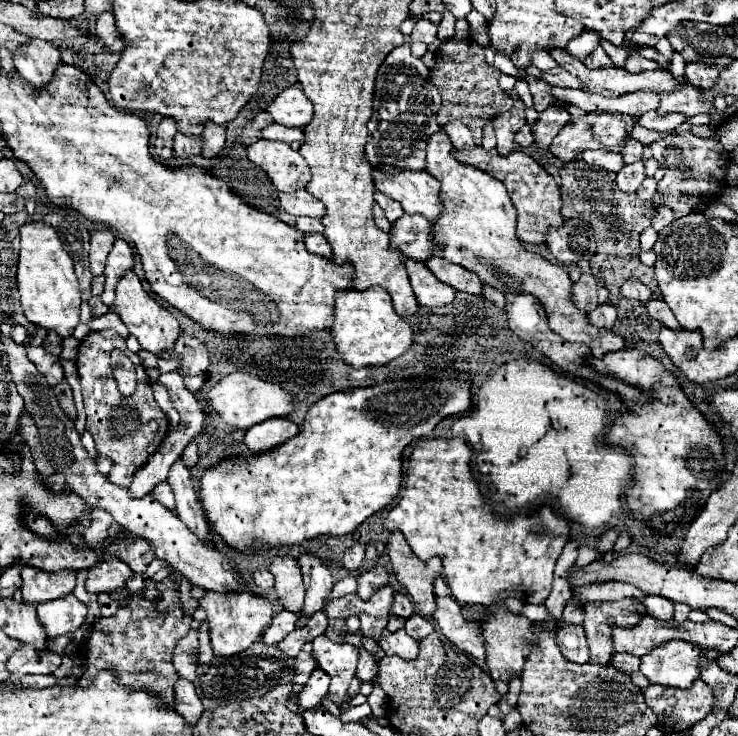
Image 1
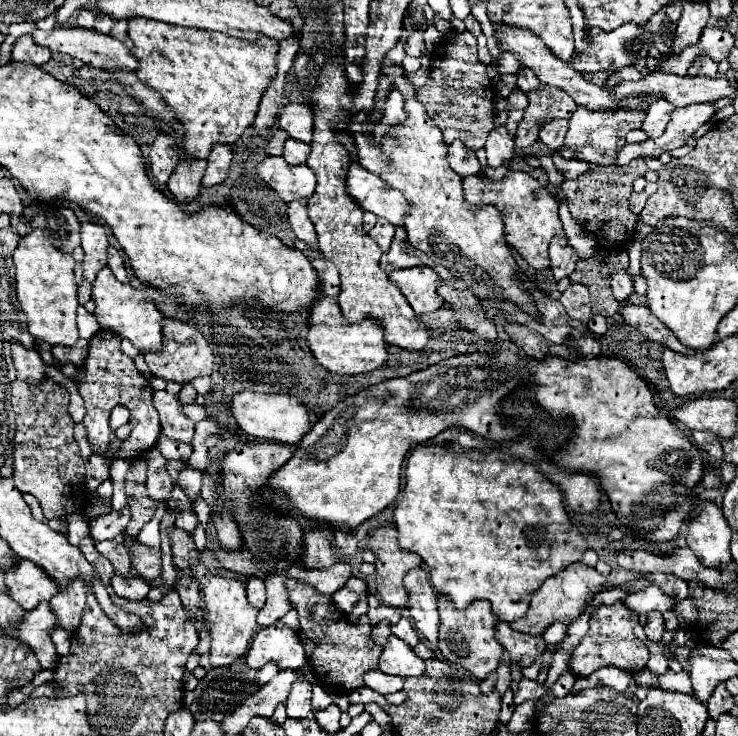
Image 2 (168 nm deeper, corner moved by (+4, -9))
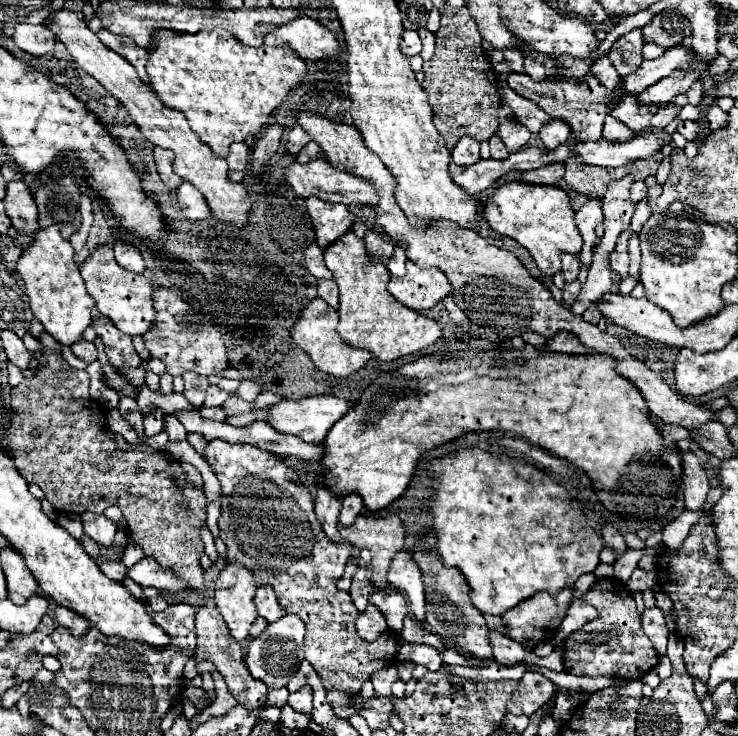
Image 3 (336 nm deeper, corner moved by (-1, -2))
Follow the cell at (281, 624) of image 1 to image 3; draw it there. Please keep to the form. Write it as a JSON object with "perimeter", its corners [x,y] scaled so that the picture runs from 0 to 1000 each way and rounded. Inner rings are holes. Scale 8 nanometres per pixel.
{"perimeter":[[[388,834],[385,840],[363,848],[363,853],[350,864],[339,870],[336,886],[333,886],[333,905],[339,916],[355,927],[360,927],[366,935],[382,935],[388,927],[401,916],[404,902],[412,897],[412,845],[404,837]]]}

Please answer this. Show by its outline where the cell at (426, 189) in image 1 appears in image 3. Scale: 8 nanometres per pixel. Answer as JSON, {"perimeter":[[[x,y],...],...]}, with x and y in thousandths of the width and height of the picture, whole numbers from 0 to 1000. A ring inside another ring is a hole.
{"perimeter":[[[442,215],[434,217],[420,217],[417,223],[407,223],[407,220],[396,220],[390,228],[385,228],[385,242],[388,250],[409,269],[417,266],[431,266],[442,274],[461,274],[469,277],[472,283],[480,280],[509,280],[512,272],[512,261],[509,255],[504,255],[504,250],[499,250],[499,245],[488,245],[488,239],[477,239],[477,234],[472,231],[461,231],[455,228],[450,220],[444,220]]]}

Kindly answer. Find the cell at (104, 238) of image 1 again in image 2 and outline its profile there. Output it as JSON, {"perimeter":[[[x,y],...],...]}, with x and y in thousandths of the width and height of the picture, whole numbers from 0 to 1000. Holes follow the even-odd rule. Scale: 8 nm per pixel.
{"perimeter":[[[110,303],[110,336],[115,344],[112,355],[112,376],[123,385],[134,365],[145,357],[145,319],[140,306],[134,303]]]}

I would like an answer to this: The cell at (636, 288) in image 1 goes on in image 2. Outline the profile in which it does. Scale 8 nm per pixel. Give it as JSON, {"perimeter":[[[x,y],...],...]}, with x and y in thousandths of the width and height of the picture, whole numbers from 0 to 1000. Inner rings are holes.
{"perimeter":[[[831,368],[828,371],[828,393],[836,409],[847,409],[858,398],[858,382],[847,368]]]}

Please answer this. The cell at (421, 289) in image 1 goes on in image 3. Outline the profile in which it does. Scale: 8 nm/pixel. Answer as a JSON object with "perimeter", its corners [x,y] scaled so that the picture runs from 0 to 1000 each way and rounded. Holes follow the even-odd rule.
{"perimeter":[[[556,353],[550,356],[550,372],[545,378],[528,378],[526,397],[539,410],[561,421],[580,421],[593,408],[612,397],[612,386],[593,364],[566,364]]]}

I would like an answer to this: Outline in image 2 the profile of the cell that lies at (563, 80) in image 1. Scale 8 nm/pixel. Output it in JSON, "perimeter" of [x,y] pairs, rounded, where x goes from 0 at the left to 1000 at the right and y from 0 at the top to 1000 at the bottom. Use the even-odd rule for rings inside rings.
{"perimeter":[[[720,94],[701,96],[701,118],[703,118],[709,126],[725,124],[725,121],[730,118],[730,107],[722,102],[722,96],[720,96]]]}

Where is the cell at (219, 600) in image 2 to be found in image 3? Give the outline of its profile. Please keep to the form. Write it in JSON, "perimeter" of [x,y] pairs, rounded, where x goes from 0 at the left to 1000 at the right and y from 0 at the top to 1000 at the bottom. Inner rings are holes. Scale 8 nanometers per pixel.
{"perimeter":[[[306,766],[304,772],[304,813],[295,813],[293,826],[306,842],[312,861],[320,872],[333,872],[341,845],[350,840],[341,818],[347,791],[339,774],[328,766]]]}

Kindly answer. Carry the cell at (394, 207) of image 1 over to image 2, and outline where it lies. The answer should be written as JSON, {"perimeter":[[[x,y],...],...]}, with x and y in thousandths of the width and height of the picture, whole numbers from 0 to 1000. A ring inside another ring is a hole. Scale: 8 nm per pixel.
{"perimeter":[[[511,298],[508,308],[500,314],[500,322],[514,333],[514,338],[519,344],[527,341],[530,327],[533,327],[533,319],[535,319],[535,308],[530,303],[524,303],[522,298]]]}

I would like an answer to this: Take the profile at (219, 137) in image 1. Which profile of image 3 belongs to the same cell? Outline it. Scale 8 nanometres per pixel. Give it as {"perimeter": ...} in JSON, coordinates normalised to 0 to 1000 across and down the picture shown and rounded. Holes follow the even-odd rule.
{"perimeter":[[[317,193],[312,209],[306,212],[306,220],[309,220],[309,242],[314,247],[328,247],[336,220],[336,198],[331,193]]]}

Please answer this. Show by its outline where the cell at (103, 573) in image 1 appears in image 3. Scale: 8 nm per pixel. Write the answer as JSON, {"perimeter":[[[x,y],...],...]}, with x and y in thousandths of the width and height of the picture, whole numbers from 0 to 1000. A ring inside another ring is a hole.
{"perimeter":[[[195,758],[184,769],[173,772],[173,785],[179,785],[192,799],[206,796],[206,799],[225,802],[225,804],[238,804],[238,802],[249,799],[249,791],[244,791],[236,783],[236,777],[217,772],[217,766],[206,758]]]}

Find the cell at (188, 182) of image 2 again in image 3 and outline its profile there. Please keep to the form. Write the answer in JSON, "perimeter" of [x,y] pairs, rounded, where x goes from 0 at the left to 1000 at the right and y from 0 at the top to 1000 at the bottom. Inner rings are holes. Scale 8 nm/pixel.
{"perimeter":[[[252,245],[244,250],[244,258],[238,258],[241,266],[241,277],[247,283],[247,291],[257,299],[279,299],[287,293],[276,266],[271,266],[271,261],[266,261],[266,255],[260,255],[260,250],[255,250]]]}

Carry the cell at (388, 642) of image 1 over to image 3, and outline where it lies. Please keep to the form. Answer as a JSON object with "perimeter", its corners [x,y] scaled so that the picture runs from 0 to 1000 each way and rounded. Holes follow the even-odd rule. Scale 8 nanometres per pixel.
{"perimeter":[[[539,870],[537,880],[539,880],[537,899],[556,897],[561,902],[577,905],[580,910],[593,910],[599,905],[599,894],[596,894],[591,880],[583,880],[583,878],[575,878],[575,875],[553,875],[550,870]]]}

